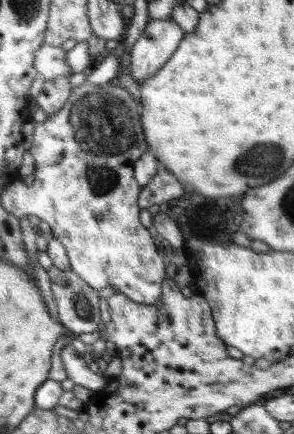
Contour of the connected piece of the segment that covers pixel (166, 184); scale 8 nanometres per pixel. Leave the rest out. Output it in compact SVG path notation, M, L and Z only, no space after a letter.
M158 163L154 175L154 179L140 192L138 206L142 210L148 210L150 206L160 205L162 202L179 199L187 192L185 186L174 179L174 174L164 168L164 164Z

